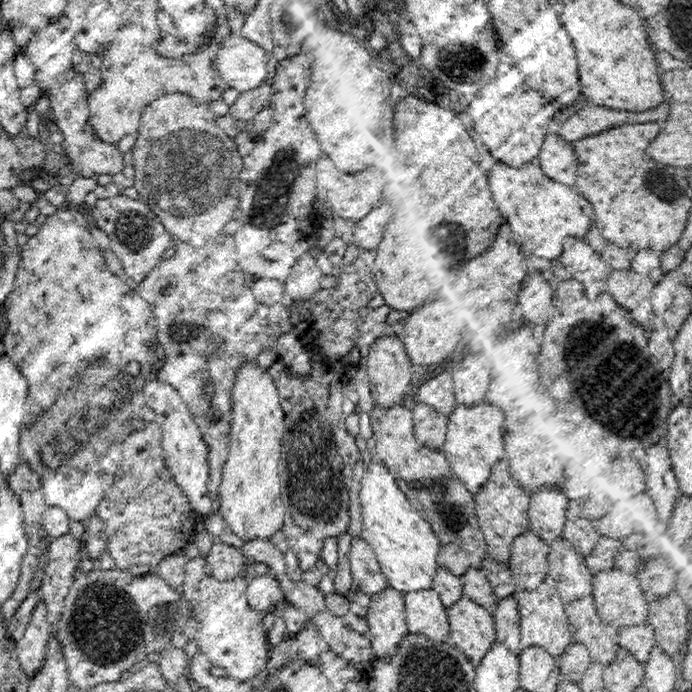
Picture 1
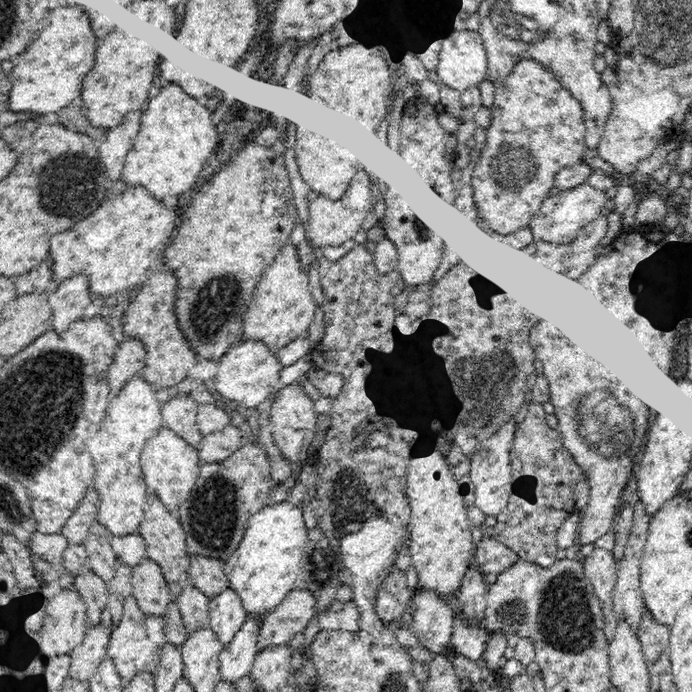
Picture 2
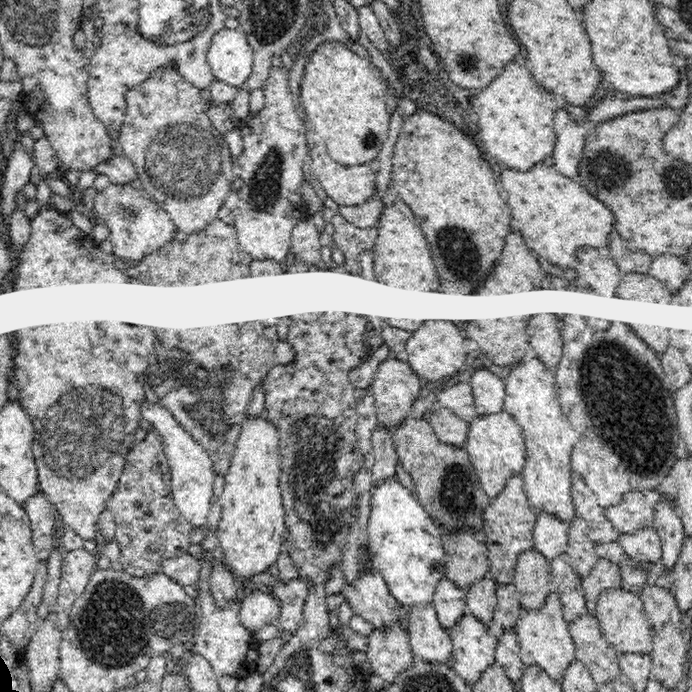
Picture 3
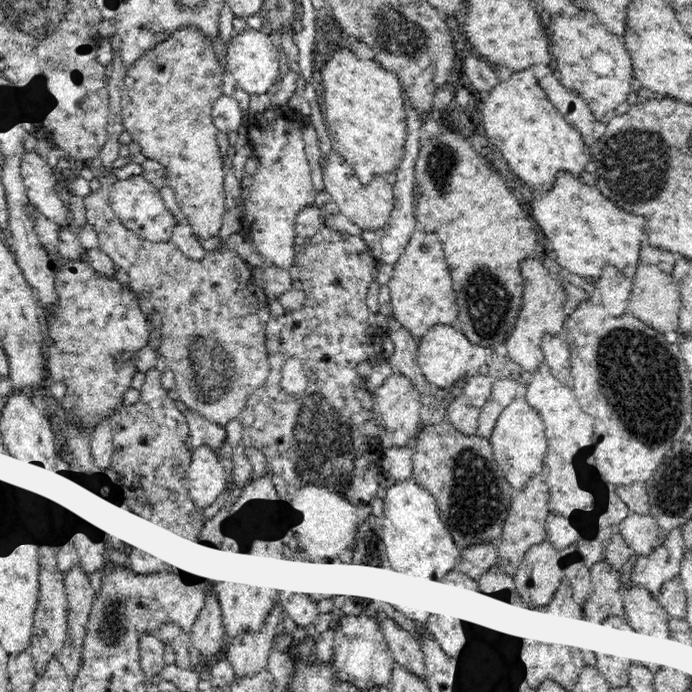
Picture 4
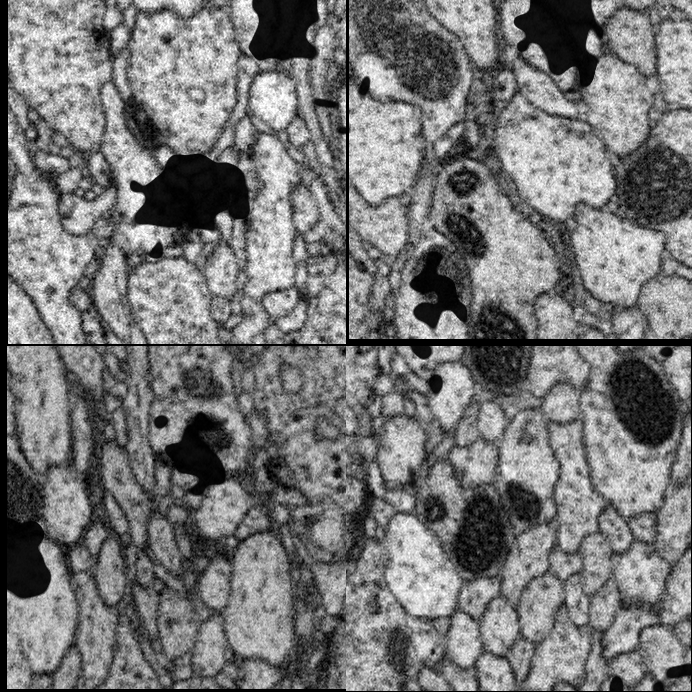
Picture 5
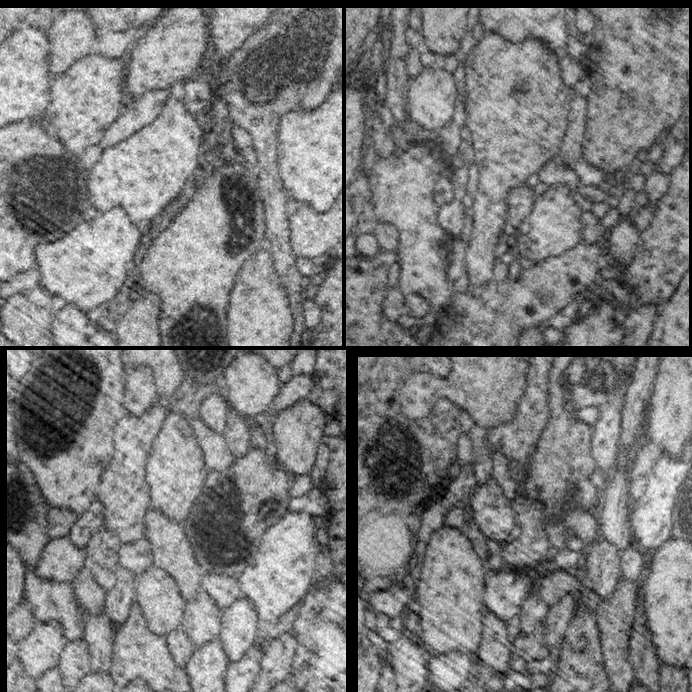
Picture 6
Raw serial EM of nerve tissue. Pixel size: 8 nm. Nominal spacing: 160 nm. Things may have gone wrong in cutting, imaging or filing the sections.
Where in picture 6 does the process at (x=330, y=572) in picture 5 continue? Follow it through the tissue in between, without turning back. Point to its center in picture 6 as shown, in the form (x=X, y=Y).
(x=390, y=603)

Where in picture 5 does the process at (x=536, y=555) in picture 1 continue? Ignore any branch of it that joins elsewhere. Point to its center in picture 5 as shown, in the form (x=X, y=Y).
(x=537, y=608)

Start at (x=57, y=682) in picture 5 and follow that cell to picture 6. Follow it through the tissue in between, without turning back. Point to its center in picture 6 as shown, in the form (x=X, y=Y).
(x=645, y=666)

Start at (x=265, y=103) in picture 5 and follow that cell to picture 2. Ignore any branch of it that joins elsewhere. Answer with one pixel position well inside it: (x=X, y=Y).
(x=462, y=62)

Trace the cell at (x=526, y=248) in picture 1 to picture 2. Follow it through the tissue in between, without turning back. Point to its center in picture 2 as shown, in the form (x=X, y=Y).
(x=114, y=243)

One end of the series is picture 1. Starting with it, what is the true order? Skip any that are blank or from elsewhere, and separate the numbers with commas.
1, 3, 2, 4, 6, 5

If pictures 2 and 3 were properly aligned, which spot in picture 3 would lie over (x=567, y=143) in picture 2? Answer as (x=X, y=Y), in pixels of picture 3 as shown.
(x=135, y=135)

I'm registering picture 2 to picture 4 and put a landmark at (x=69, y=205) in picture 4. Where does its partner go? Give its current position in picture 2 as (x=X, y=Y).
(x=641, y=205)

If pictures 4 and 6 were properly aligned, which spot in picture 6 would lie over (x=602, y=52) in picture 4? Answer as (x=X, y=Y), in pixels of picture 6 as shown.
(x=89, y=76)

